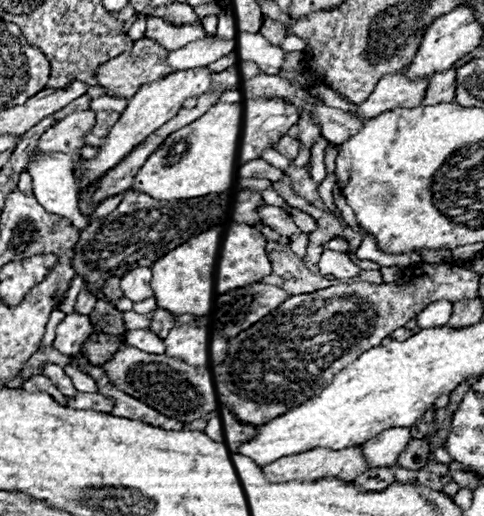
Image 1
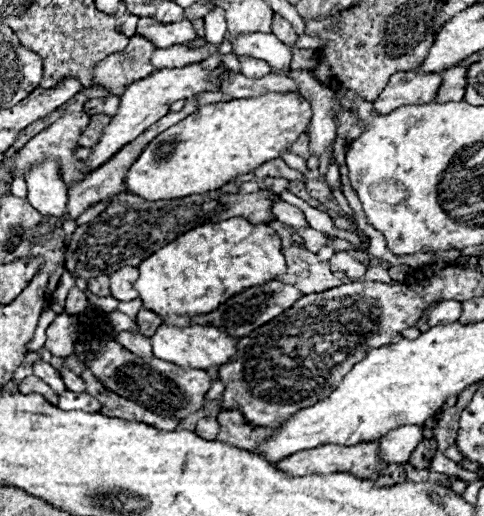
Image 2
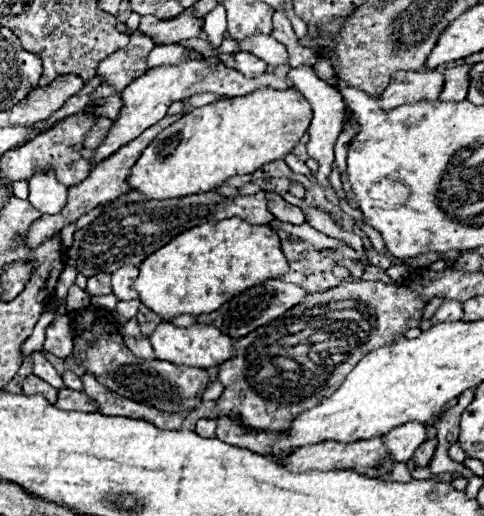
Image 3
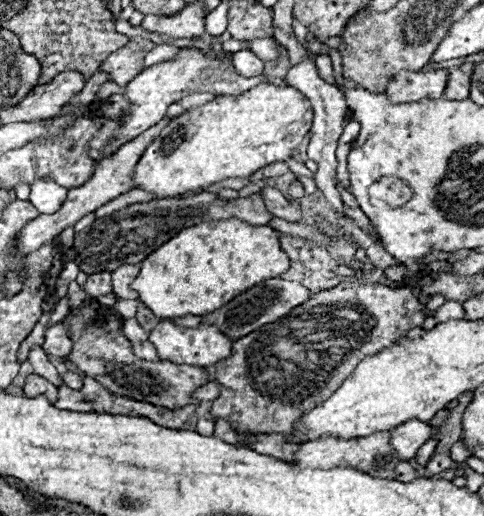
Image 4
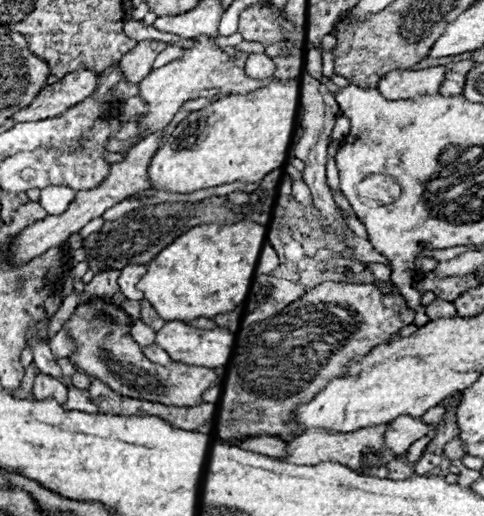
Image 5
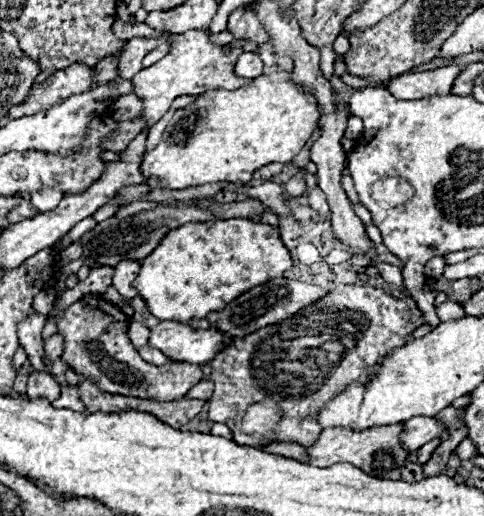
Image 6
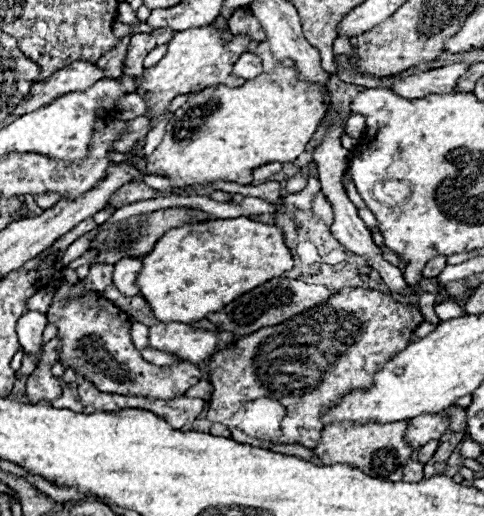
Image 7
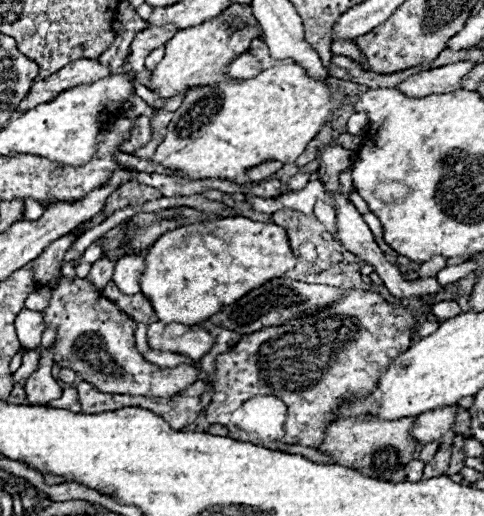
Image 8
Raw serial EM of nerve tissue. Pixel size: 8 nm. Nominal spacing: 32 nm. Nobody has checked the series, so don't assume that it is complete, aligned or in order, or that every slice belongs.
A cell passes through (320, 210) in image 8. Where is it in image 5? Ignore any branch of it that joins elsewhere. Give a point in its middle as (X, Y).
(302, 195)

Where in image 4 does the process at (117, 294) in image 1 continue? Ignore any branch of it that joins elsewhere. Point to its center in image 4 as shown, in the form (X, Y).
(99, 285)

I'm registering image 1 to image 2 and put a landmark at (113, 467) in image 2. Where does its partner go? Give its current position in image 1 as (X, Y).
(120, 466)

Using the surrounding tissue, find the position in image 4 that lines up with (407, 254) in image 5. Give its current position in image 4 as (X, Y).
(419, 256)

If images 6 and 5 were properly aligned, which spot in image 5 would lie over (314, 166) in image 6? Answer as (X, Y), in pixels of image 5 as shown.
(301, 164)

